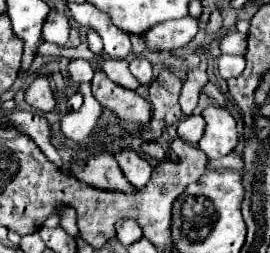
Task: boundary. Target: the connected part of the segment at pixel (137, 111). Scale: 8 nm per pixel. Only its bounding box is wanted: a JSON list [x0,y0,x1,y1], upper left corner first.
[94,71,150,127]

